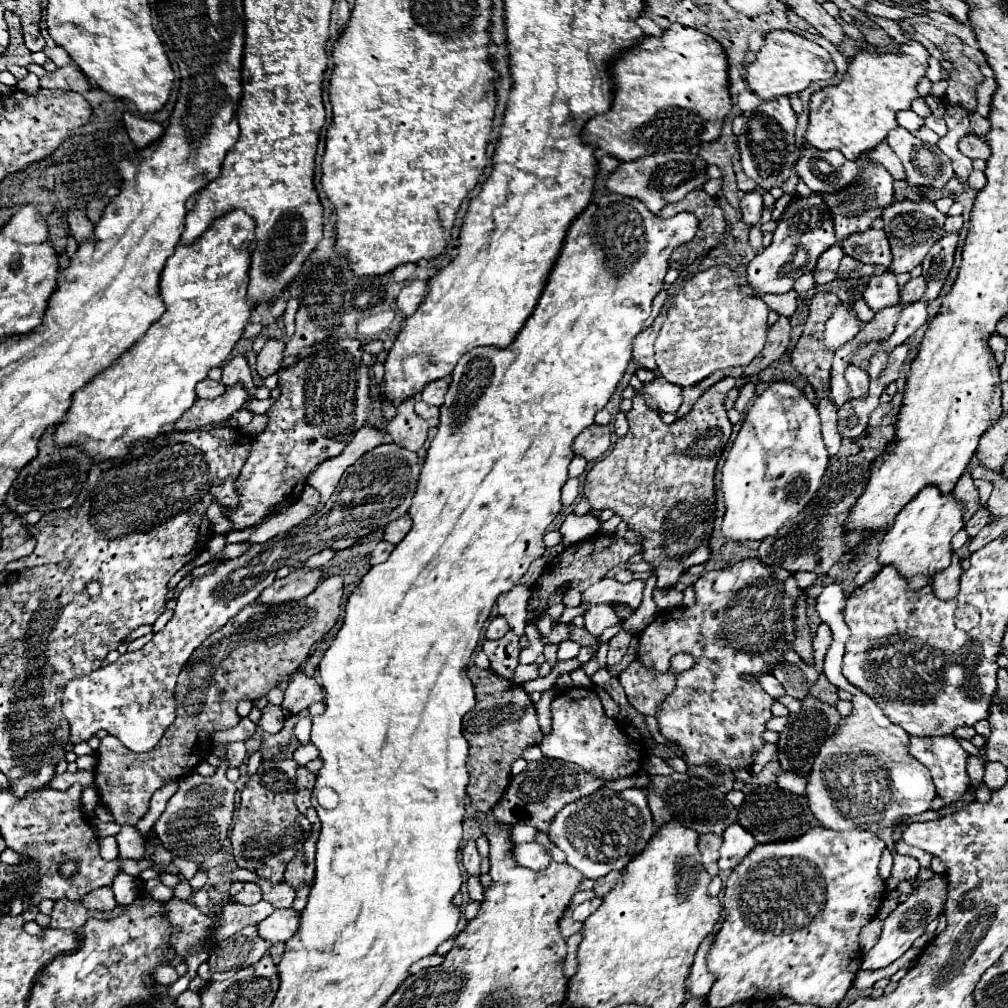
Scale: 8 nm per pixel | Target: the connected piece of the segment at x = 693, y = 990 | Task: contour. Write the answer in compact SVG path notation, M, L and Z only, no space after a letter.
M708 936L708 938L700 944L700 948L698 948L698 952L696 952L696 958L694 958L694 964L692 964L692 972L690 972L690 976L688 976L688 992L690 992L692 998L706 1000L708 990L710 990L710 986L712 986L712 982L714 982L714 976L712 976L712 974L708 972L708 968L706 968L706 954L708 954L708 950L710 950L712 940L714 940L714 936Z

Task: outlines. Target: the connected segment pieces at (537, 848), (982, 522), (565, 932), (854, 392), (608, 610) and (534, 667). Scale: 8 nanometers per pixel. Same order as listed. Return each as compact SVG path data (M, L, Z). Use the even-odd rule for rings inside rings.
M536 842L514 844L512 846L512 858L516 860L518 866L530 868L530 870L542 870L550 862L548 852L540 844L536 844Z
M980 508L980 510L972 516L972 520L966 524L968 536L974 538L974 536L988 524L988 518L990 518L990 510L988 510L988 508Z
M566 910L566 912L564 912L564 916L562 916L562 918L560 918L560 922L558 922L558 924L560 924L560 934L562 934L564 938L570 938L572 934L576 934L576 932L582 928L582 924L580 924L580 922L572 922L570 914L572 914L572 912L570 912L570 910Z
M848 366L844 376L846 376L846 382L848 382L850 400L852 398L864 398L864 394L868 394L870 380L867 370Z
M600 604L600 606L592 606L586 614L584 614L584 622L586 622L586 630L594 636L600 638L602 632L606 628L612 628L620 622L618 614L614 612L614 608L610 604Z
M538 656L538 658L536 658L536 664L530 664L530 666L518 666L516 672L514 672L512 681L516 684L522 684L523 682L538 678L538 666L540 666L542 662L544 662L544 656Z

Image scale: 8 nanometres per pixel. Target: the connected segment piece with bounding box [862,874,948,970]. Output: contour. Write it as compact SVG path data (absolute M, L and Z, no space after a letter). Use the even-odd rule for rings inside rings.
M934 874L930 880L920 882L920 886L916 886L916 890L902 902L896 906L894 912L888 914L888 918L884 920L884 928L880 934L878 944L864 956L862 968L864 970L876 970L876 968L884 968L888 964L892 964L896 958L900 958L910 946L912 942L924 934L926 926L940 916L940 912L944 910L944 902L946 902L946 894L948 894L948 880L946 874Z

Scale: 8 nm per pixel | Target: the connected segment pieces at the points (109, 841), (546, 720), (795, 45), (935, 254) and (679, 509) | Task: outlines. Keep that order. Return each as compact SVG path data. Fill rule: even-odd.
M108 836L108 838L100 838L99 848L100 856L105 861L116 860L116 858L119 856L118 844L116 844L116 840L114 840L112 836Z
M548 690L542 694L540 702L536 704L536 716L538 716L538 724L540 724L540 730L542 730L542 736L550 734L550 724L552 724L552 714L550 714L550 702L554 700L556 692L554 690Z
M772 30L764 36L764 44L754 52L754 60L746 66L746 82L762 98L772 100L778 96L788 96L792 92L802 92L814 80L826 80L836 74L832 56L816 42L790 30Z
M946 234L926 254L926 258L922 262L922 276L928 282L928 288L924 294L926 302L934 302L938 298L938 294L950 274L956 244L958 244L958 234Z
M724 378L724 380L716 382L716 384L710 386L706 392L702 392L702 396L694 402L692 410L690 410L684 418L678 418L678 420L674 420L672 424L662 422L660 412L656 412L654 408L650 408L650 406L646 404L642 392L636 392L634 398L632 398L632 408L630 408L630 412L626 414L628 424L630 424L628 434L622 436L622 438L618 438L618 440L614 442L612 452L610 452L606 458L598 460L598 462L592 466L592 470L586 474L586 480L584 480L584 498L590 502L590 506L592 506L594 512L612 508L614 514L618 514L632 530L636 530L636 532L642 536L642 540L644 540L644 560L654 566L654 574L656 574L656 578L658 578L658 582L656 582L658 588L670 588L670 586L674 586L674 584L678 582L680 574L682 574L686 568L690 568L690 566L694 566L694 564L704 564L704 562L710 558L708 540L710 540L712 524L714 524L714 468L716 468L716 464L718 464L718 460L720 460L720 454L722 454L722 450L724 450L724 446L726 446L730 434L732 434L732 424L730 424L730 420L728 420L728 416L726 416L724 398L726 398L728 390L734 388L734 386L736 386L736 380L734 380L734 378Z

